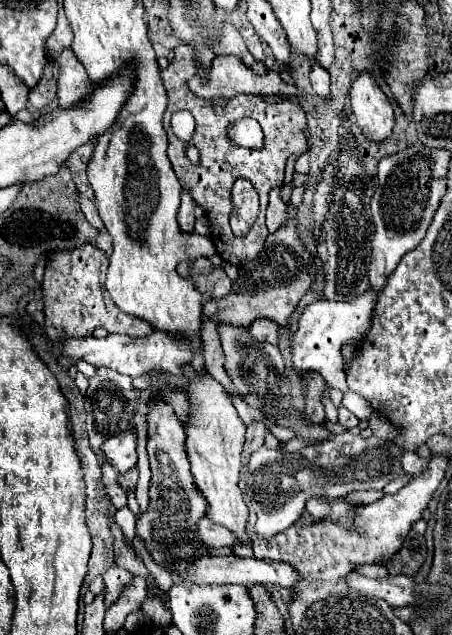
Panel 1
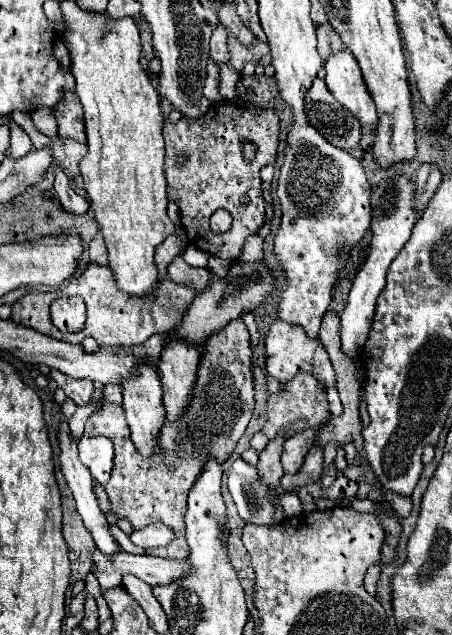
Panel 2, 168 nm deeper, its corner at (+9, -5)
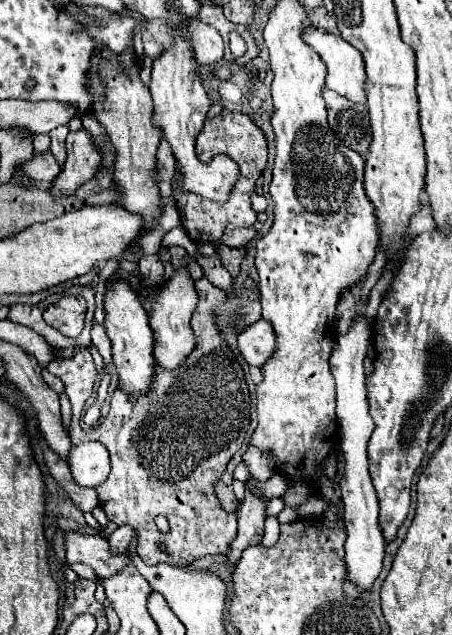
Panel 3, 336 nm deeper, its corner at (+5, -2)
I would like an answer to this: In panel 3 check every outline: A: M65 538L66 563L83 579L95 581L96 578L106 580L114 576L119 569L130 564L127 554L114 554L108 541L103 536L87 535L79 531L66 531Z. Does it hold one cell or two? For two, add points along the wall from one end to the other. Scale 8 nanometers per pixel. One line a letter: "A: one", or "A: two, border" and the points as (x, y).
A: two, border (70, 564), (74, 562), (86, 563), (97, 576)

